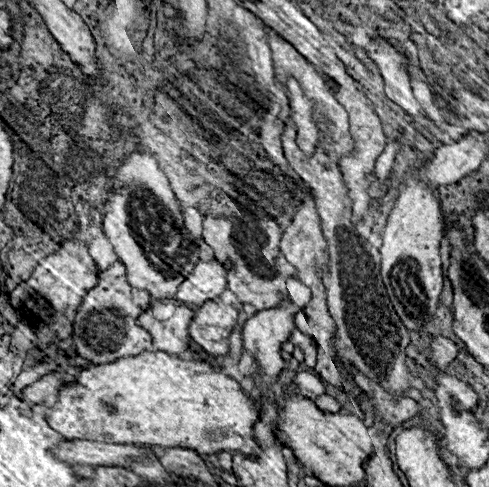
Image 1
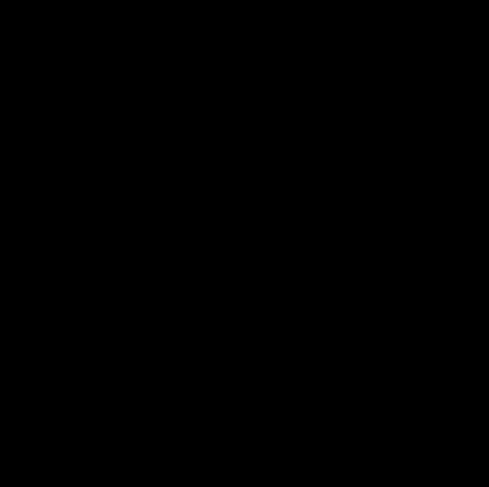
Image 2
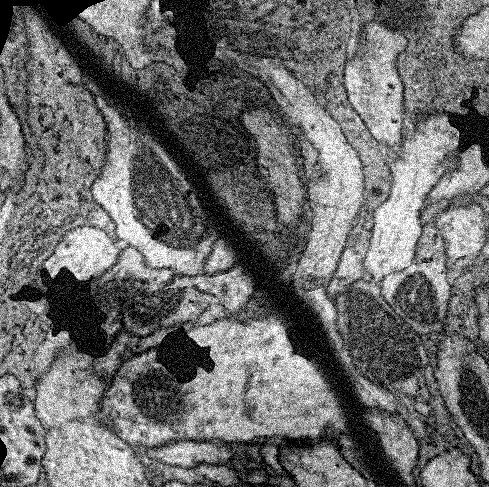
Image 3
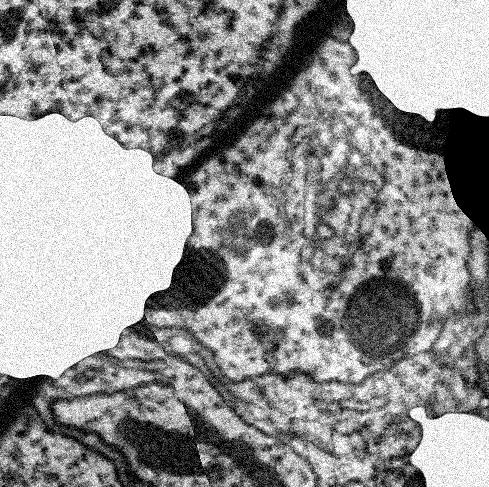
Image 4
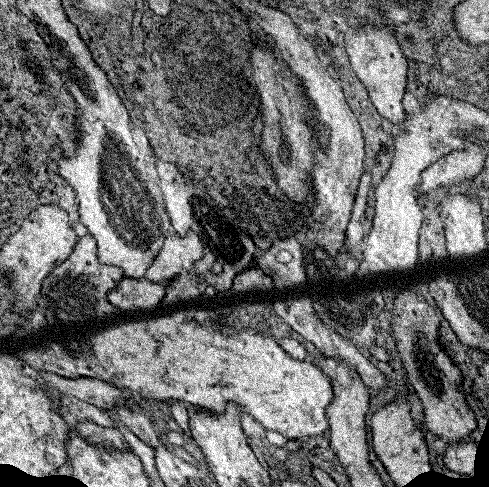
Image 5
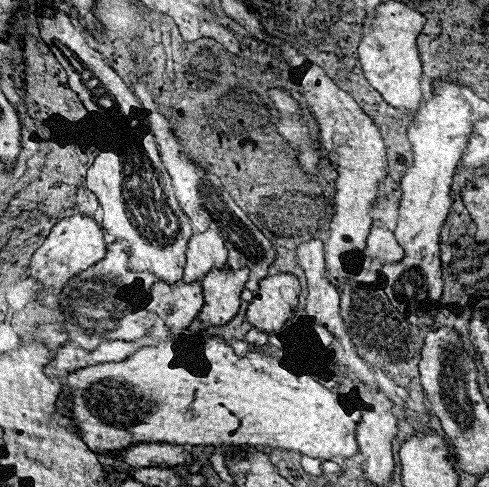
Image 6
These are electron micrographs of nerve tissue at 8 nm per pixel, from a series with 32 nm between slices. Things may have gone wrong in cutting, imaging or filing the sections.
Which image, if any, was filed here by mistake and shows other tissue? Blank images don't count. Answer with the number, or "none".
4

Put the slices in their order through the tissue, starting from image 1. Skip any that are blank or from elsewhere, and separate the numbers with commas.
1, 5, 3, 6

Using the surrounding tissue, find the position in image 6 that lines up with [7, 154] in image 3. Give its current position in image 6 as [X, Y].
[9, 141]

